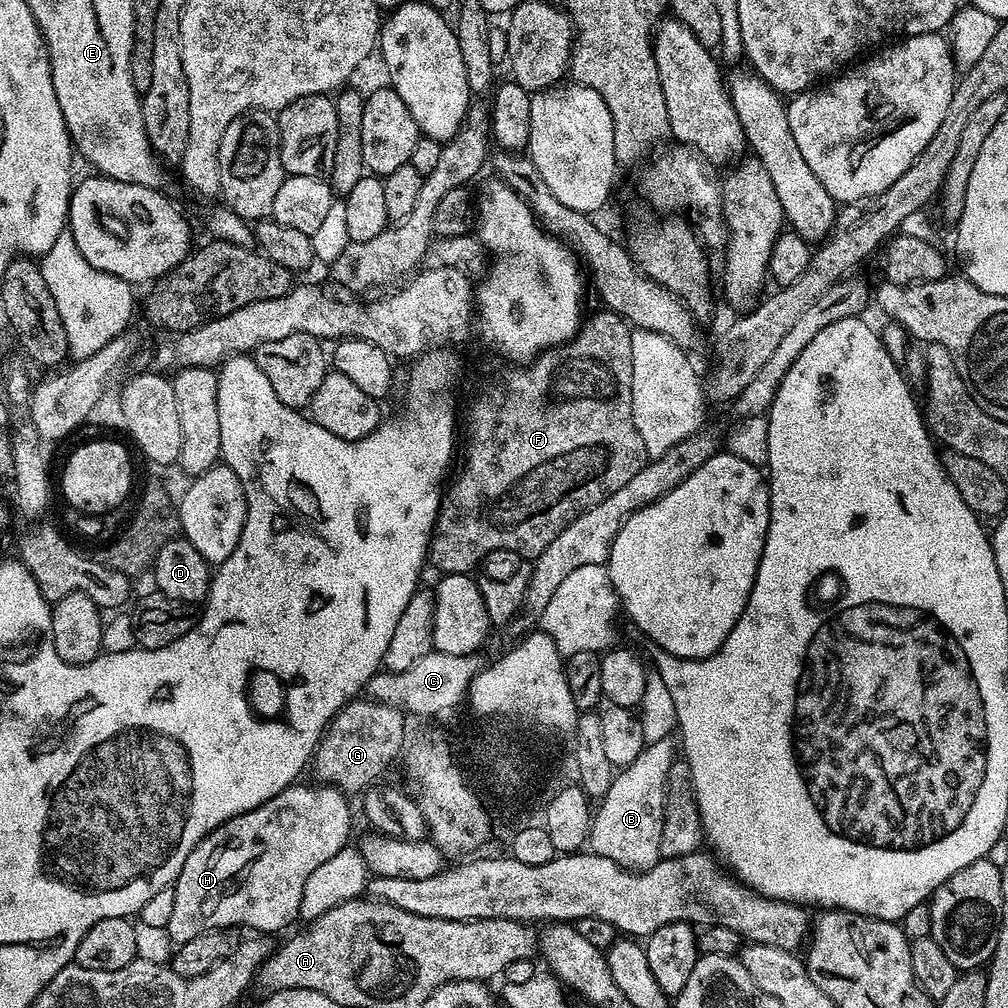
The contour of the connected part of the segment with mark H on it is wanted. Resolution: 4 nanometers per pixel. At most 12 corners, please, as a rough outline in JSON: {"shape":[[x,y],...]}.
{"shape":[[304,783],[198,842],[173,945],[273,934],[349,847],[349,797]]}

